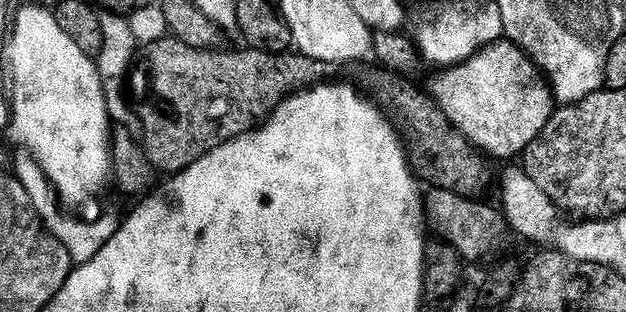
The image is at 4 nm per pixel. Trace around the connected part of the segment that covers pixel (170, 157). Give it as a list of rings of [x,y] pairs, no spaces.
[[[164,37],[149,47],[153,74],[153,103],[139,107],[145,130],[143,150],[154,168],[168,173],[185,171],[219,145],[250,134],[290,95],[326,78],[327,64],[300,53],[272,55],[266,51],[195,49]]]

